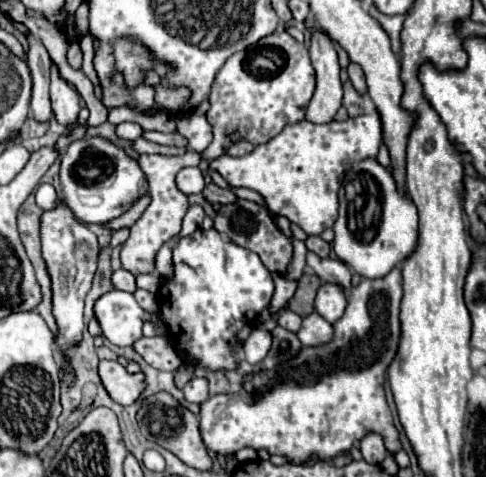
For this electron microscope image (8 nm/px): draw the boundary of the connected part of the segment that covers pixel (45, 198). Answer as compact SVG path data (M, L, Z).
M42 184L35 192L35 201L43 210L52 210L58 199L55 188L50 184Z

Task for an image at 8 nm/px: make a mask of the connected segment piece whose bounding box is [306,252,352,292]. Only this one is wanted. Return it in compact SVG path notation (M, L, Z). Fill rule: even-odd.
M308 252L306 262L322 278L322 282L334 282L346 292L352 288L352 272L344 262L330 260L330 258L324 260L324 258L318 258L314 252Z

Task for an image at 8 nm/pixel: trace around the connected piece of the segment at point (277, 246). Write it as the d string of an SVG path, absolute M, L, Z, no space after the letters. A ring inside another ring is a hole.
M238 198L234 204L226 204L218 210L216 218L214 218L214 228L228 236L234 244L250 250L250 252L256 252L262 260L262 264L270 270L270 272L276 272L276 274L286 274L286 268L292 260L292 252L294 252L294 246L290 242L290 238L286 238L282 234L282 230L276 226L274 218L270 216L270 212L256 204L256 202L250 202L250 200L242 200Z

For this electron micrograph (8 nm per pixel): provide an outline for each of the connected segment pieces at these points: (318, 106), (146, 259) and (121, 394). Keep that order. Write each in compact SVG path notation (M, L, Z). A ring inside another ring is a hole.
M322 30L312 34L310 58L316 70L316 92L310 100L306 120L314 124L328 124L342 106L342 82L336 50Z
M186 152L182 156L164 156L164 154L142 154L138 156L138 164L142 168L142 172L146 174L148 180L148 194L150 194L150 204L144 210L144 214L138 218L138 222L134 222L134 226L130 228L130 238L122 244L122 252L120 252L120 260L122 260L122 268L130 270L136 277L136 285L138 288L146 289L155 294L159 288L158 274L142 274L142 272L154 272L154 256L160 250L160 246L168 240L172 240L174 236L178 236L180 228L182 228L182 218L188 210L188 196L182 194L176 188L176 174L178 170L186 168L186 166L198 166L200 164L200 154L198 152Z
M102 360L98 372L100 372L102 384L104 384L106 392L110 394L110 398L122 406L134 404L146 388L146 376L142 372L130 374L118 362Z

